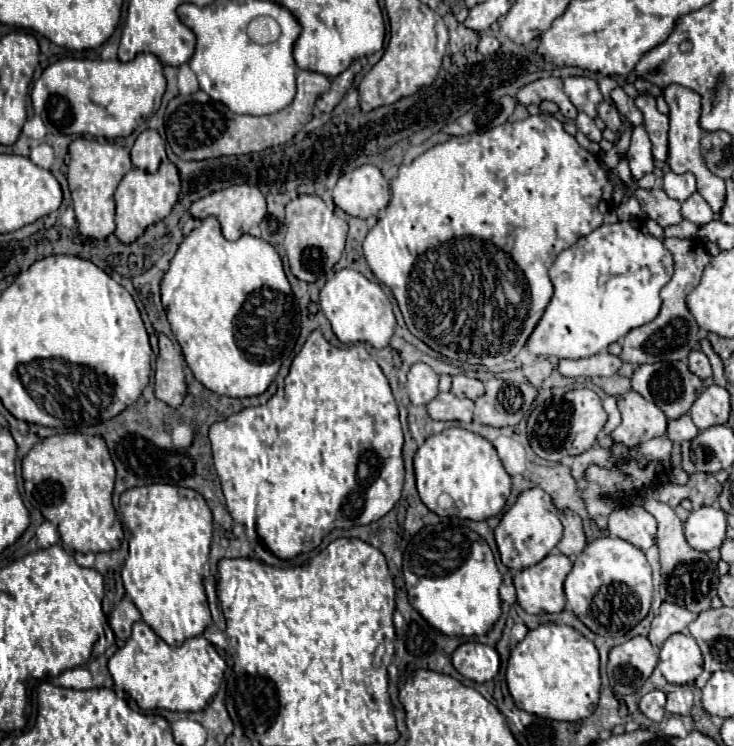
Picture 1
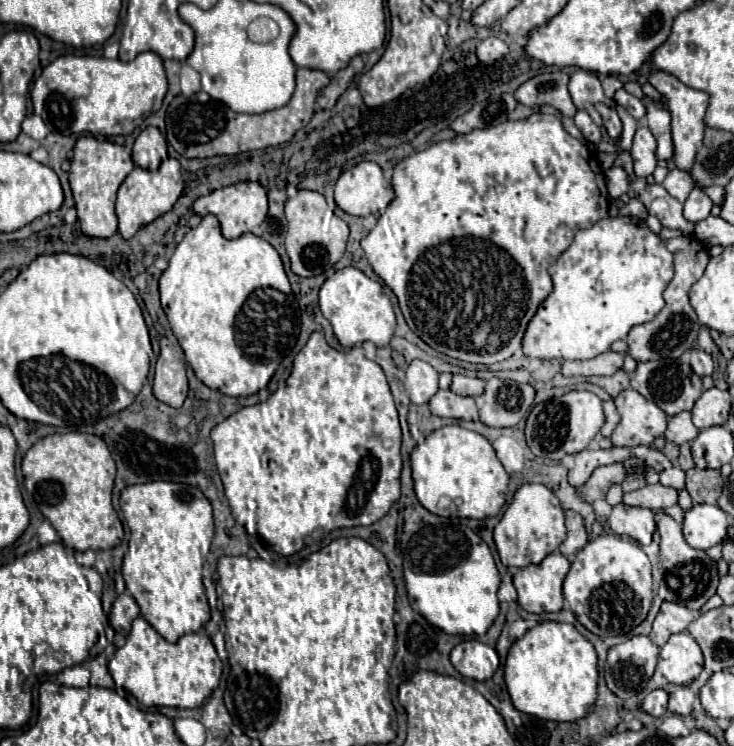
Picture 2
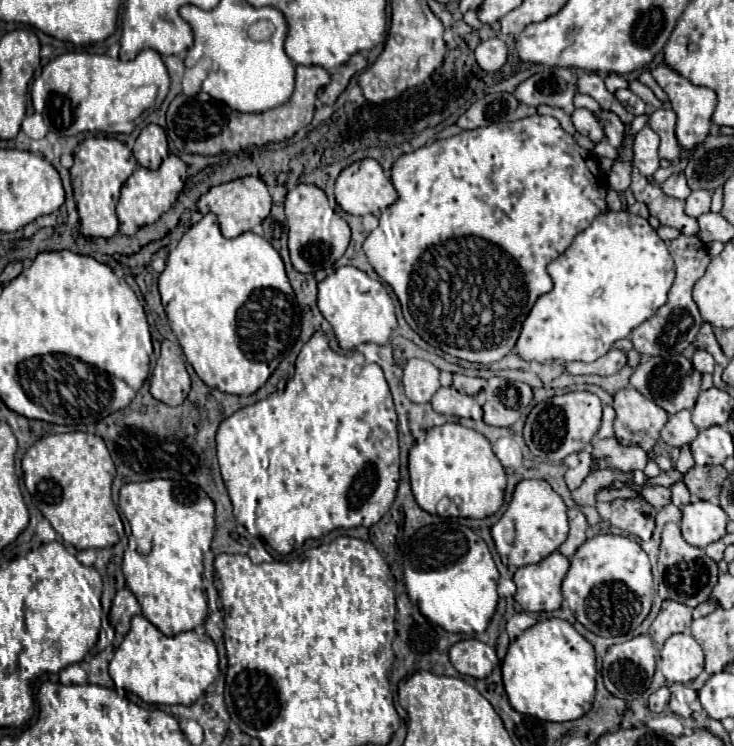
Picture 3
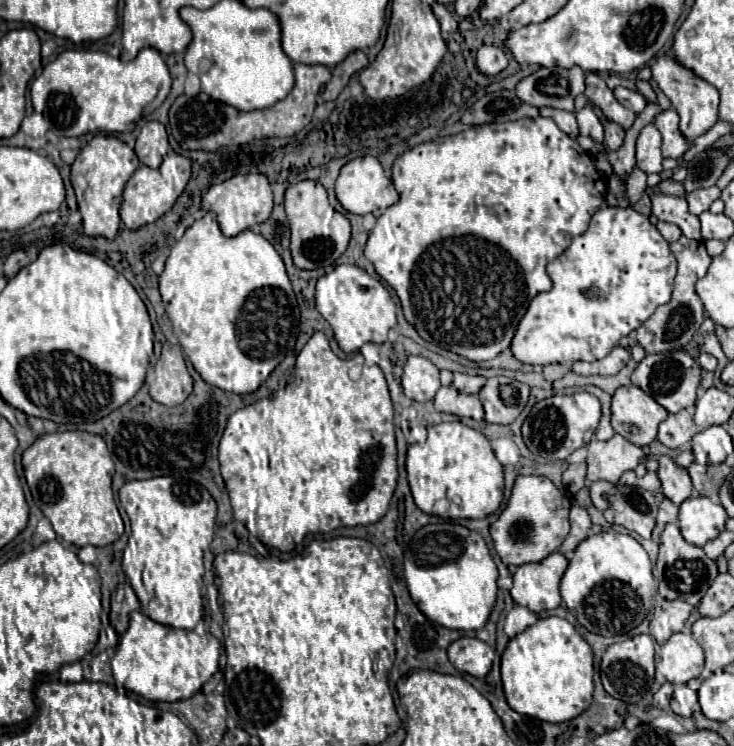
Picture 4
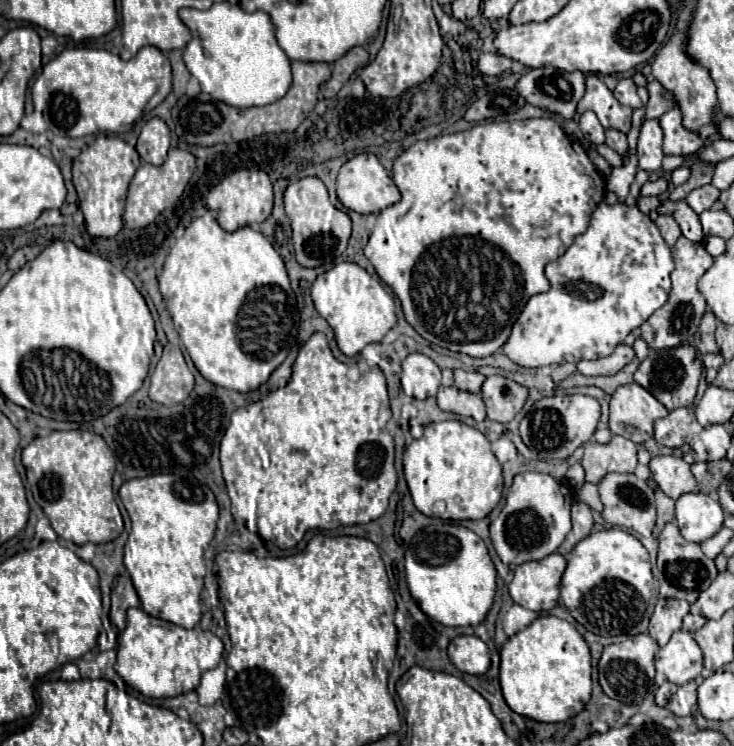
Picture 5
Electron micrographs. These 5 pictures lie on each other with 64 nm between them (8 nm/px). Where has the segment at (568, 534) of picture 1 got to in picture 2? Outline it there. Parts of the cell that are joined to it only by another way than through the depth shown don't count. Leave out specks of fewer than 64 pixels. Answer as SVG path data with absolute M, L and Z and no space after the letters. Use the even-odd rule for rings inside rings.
M566 510L566 526L568 526L568 536L560 546L560 552L566 558L572 558L586 542L588 542L588 534L584 528L584 518L578 516L578 512Z

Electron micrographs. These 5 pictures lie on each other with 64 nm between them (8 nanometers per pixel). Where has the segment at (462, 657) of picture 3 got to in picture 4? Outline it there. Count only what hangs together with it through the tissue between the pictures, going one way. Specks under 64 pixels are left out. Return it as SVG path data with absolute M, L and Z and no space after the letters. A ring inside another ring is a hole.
M458 638L450 644L448 658L460 672L482 678L492 668L494 650L478 638Z

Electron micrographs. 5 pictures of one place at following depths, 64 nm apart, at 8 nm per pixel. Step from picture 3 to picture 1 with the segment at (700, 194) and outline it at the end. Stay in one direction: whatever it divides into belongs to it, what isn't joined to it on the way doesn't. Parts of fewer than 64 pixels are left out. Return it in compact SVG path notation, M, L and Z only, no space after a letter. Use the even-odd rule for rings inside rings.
M694 192L688 200L682 202L682 216L684 220L690 220L700 226L712 220L712 208L710 204L706 204L706 200L698 192Z

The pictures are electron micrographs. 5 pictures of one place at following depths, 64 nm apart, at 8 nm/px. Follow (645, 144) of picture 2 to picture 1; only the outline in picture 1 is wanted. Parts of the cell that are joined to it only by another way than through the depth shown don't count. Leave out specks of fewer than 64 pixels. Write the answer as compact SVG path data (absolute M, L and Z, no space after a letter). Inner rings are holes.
M636 126L632 132L632 140L630 140L630 148L626 154L628 162L630 162L630 170L634 180L640 180L644 174L654 170L654 158L652 158L652 144L650 144L650 136L644 130L644 126Z

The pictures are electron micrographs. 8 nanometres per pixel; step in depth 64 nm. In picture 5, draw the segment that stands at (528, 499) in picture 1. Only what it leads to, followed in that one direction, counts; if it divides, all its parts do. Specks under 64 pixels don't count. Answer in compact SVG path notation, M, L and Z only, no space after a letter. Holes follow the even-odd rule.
M516 474L504 508L500 510L498 518L490 522L490 538L500 560L508 566L520 566L528 560L540 560L556 552L572 528L572 498L572 490L564 482L554 480L550 474Z

